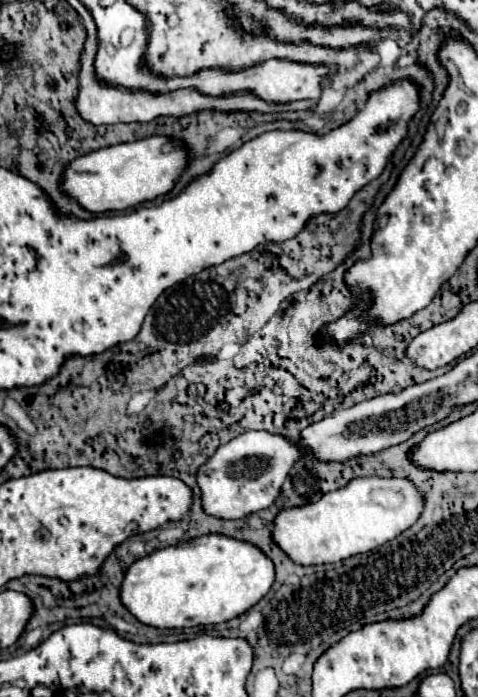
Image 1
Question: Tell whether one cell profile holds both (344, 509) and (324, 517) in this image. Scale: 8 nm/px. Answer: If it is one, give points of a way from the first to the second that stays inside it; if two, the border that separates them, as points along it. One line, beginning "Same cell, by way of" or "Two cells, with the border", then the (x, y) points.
Same cell, by way of (334, 512)

